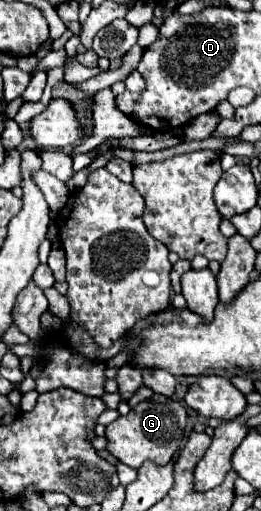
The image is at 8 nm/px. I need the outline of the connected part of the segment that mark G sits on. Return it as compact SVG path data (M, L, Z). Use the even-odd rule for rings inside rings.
M152 395L150 399L138 403L130 409L126 417L118 417L114 423L106 427L106 451L114 455L120 463L140 469L144 461L152 461L156 465L166 465L174 459L180 443L184 439L186 429L186 409L164 395Z

